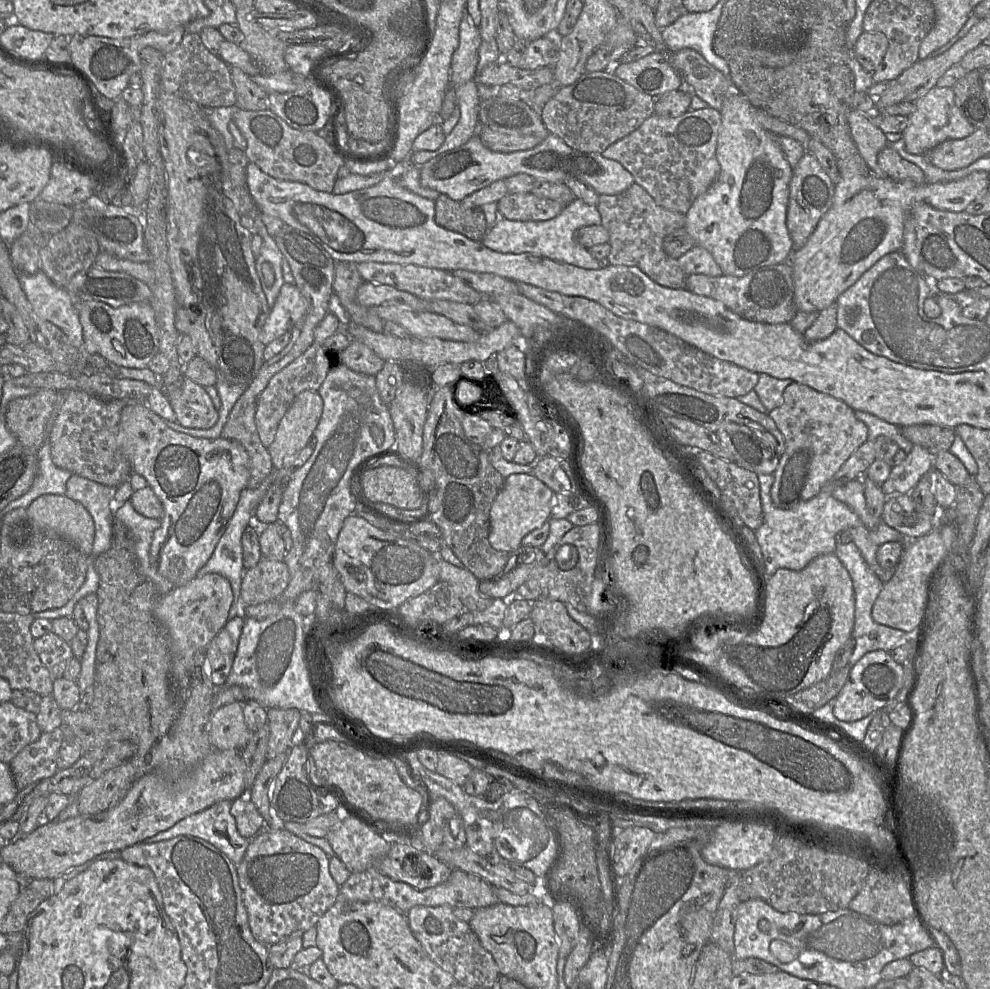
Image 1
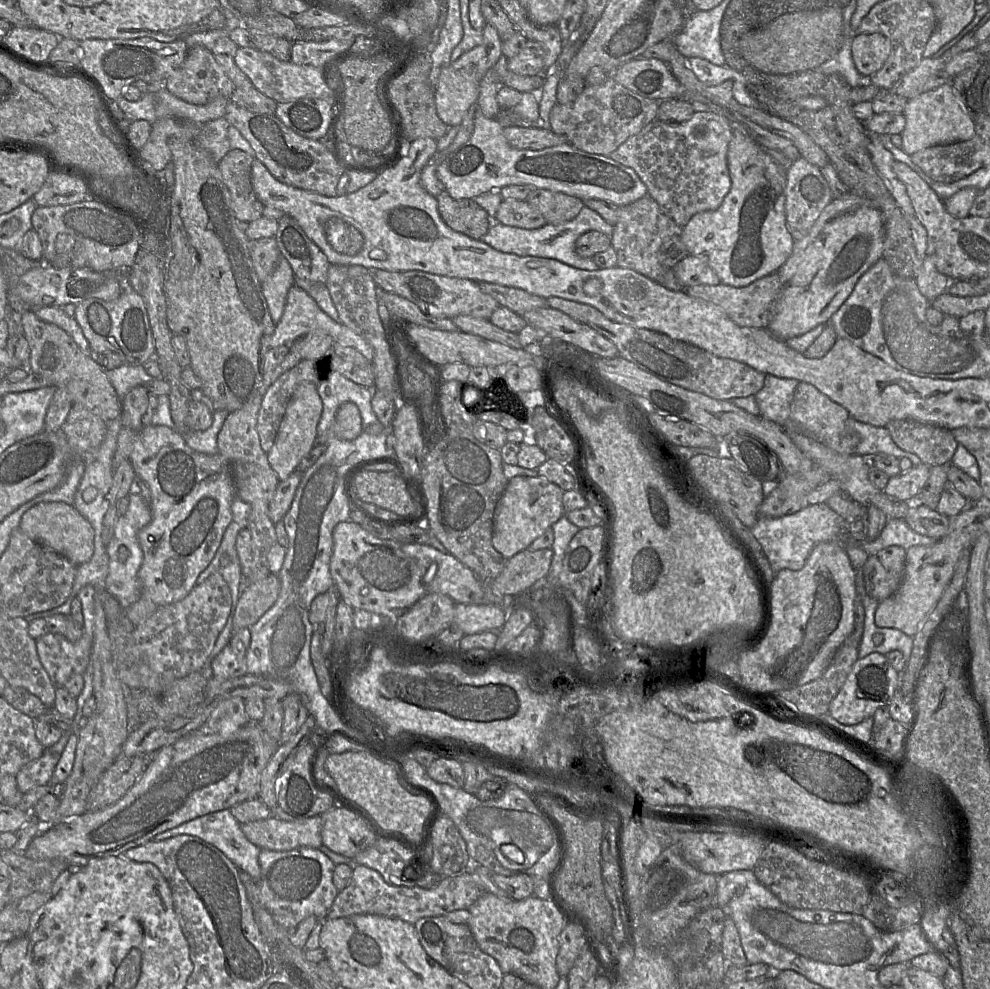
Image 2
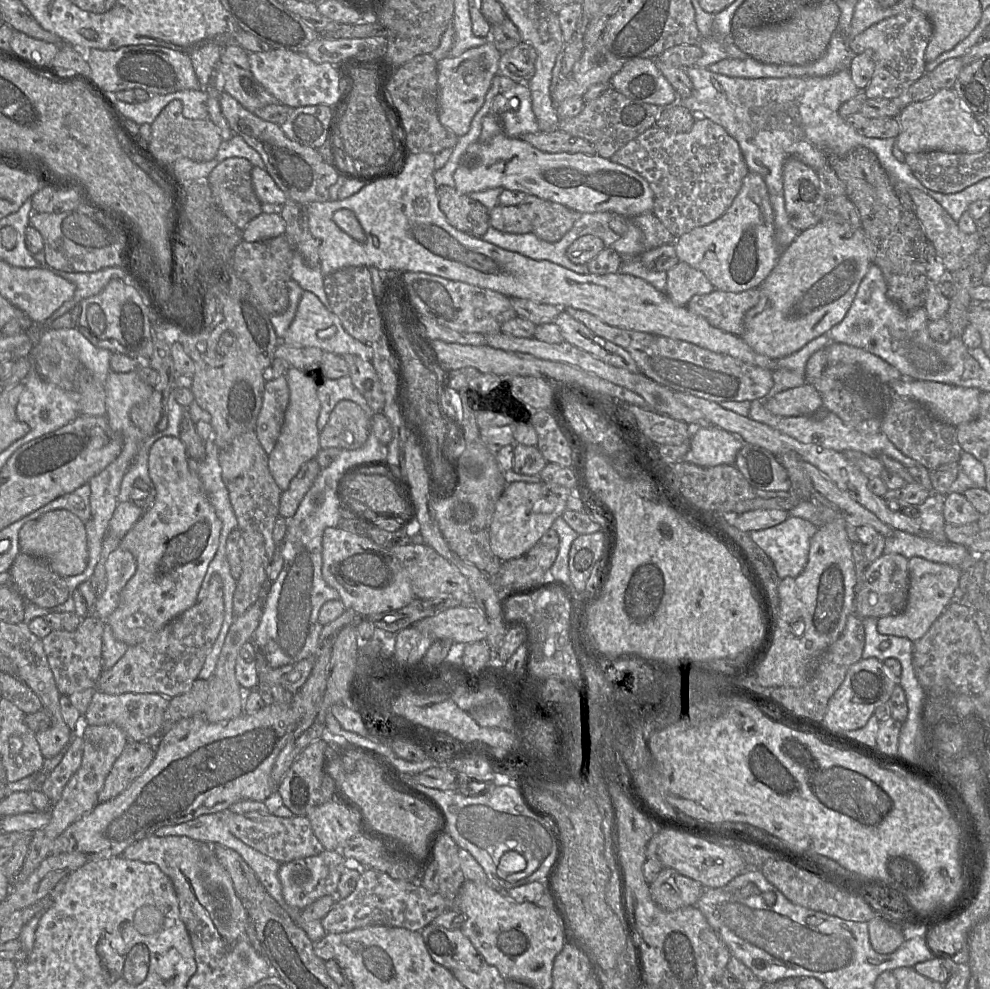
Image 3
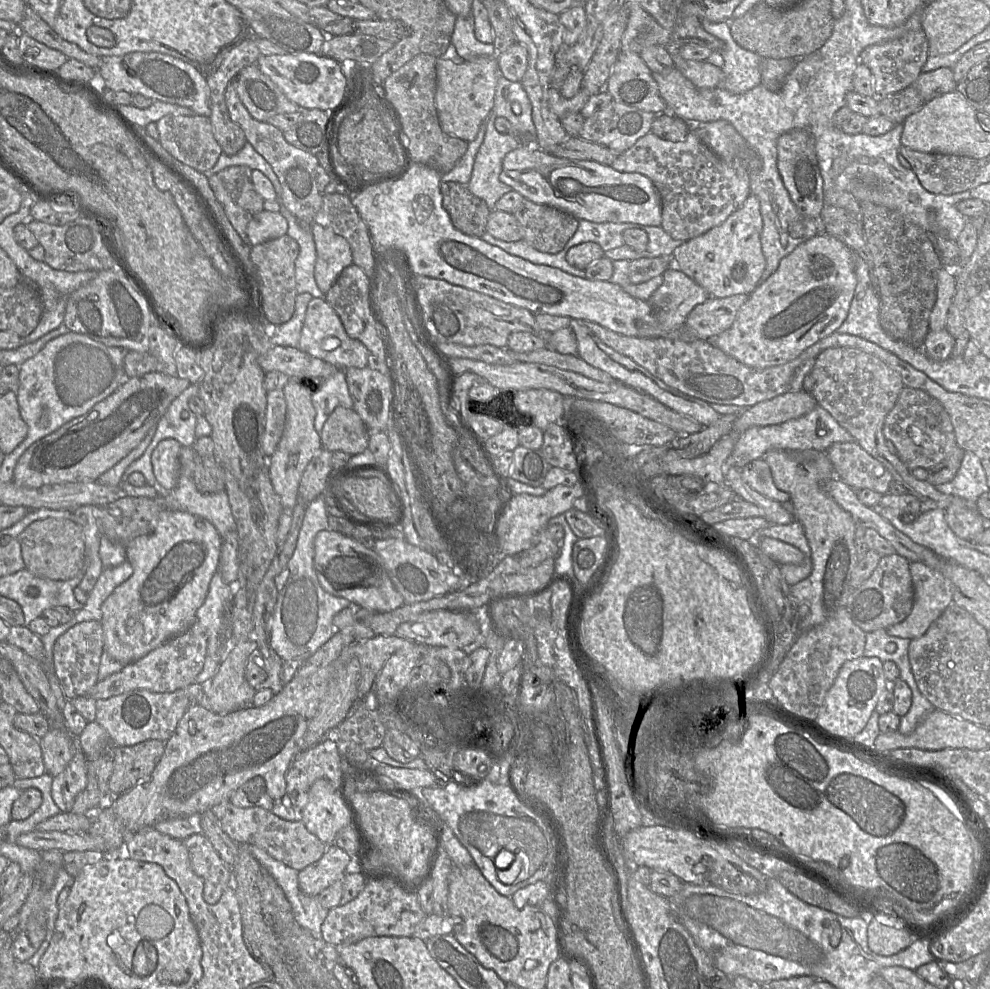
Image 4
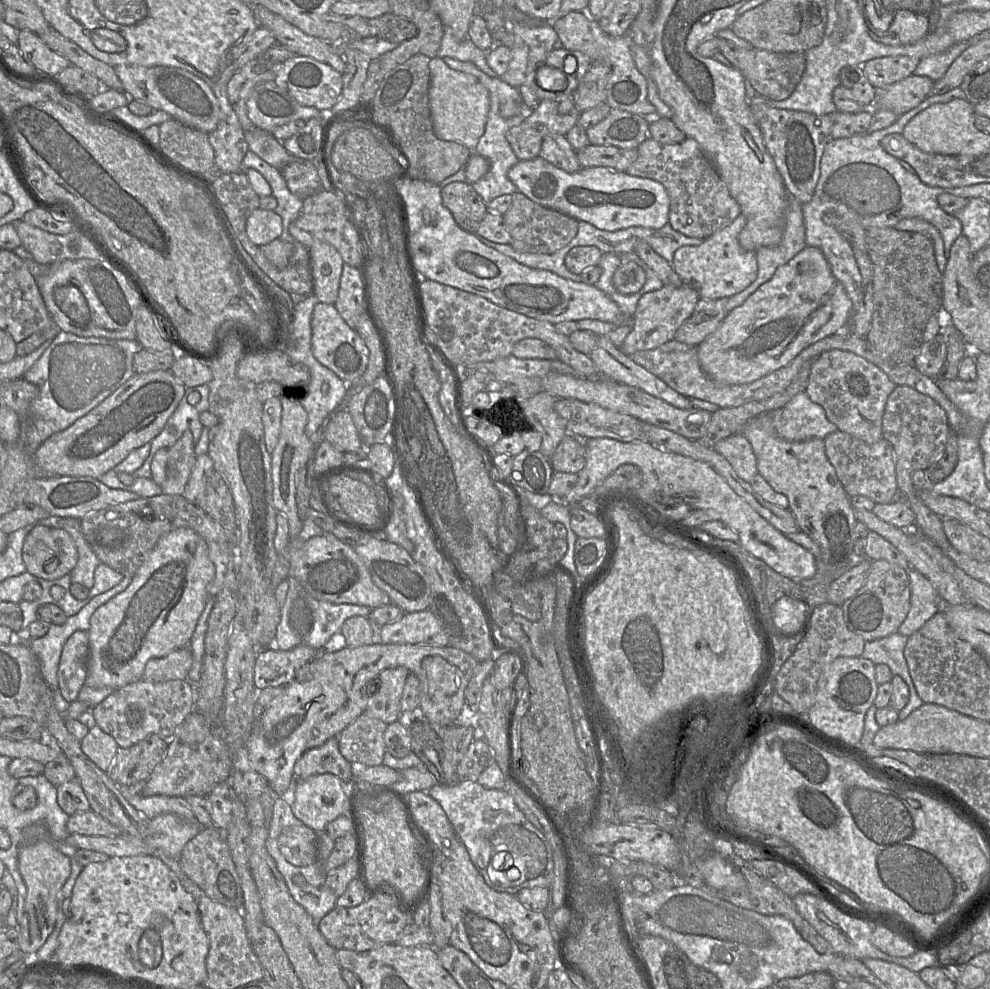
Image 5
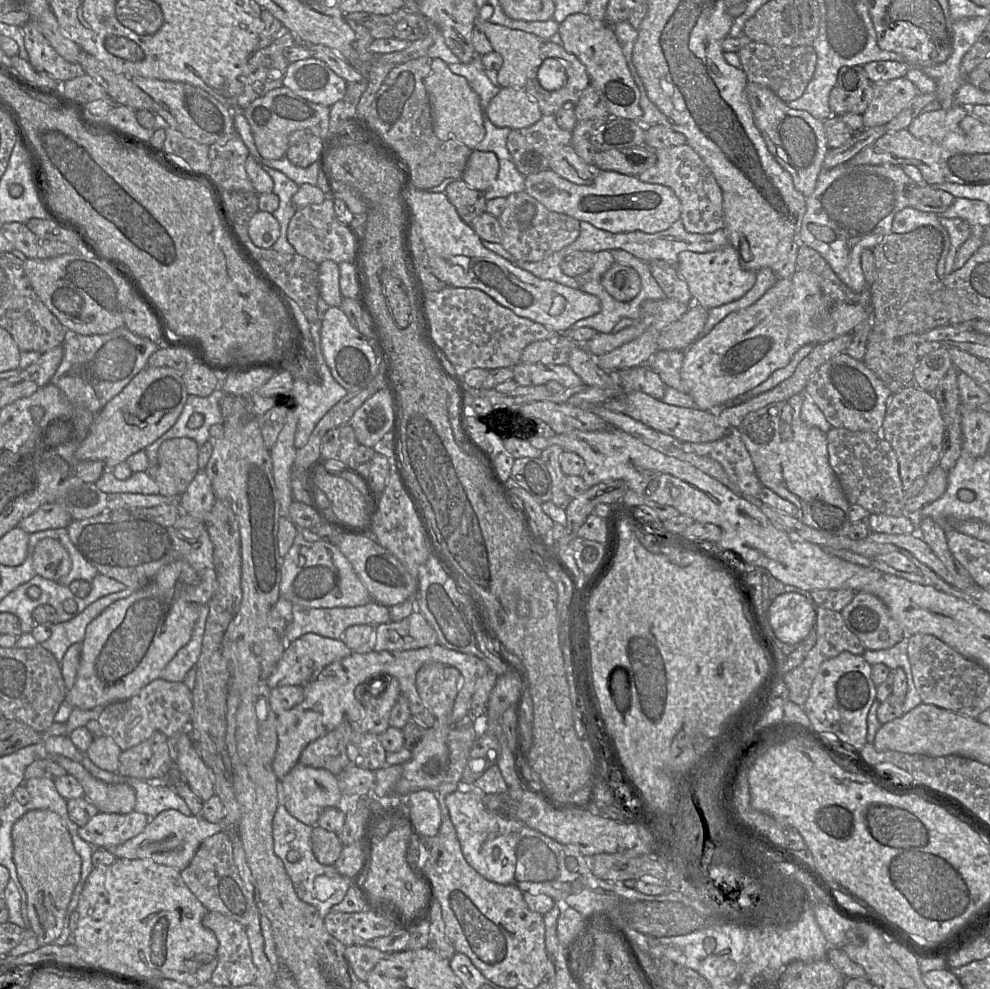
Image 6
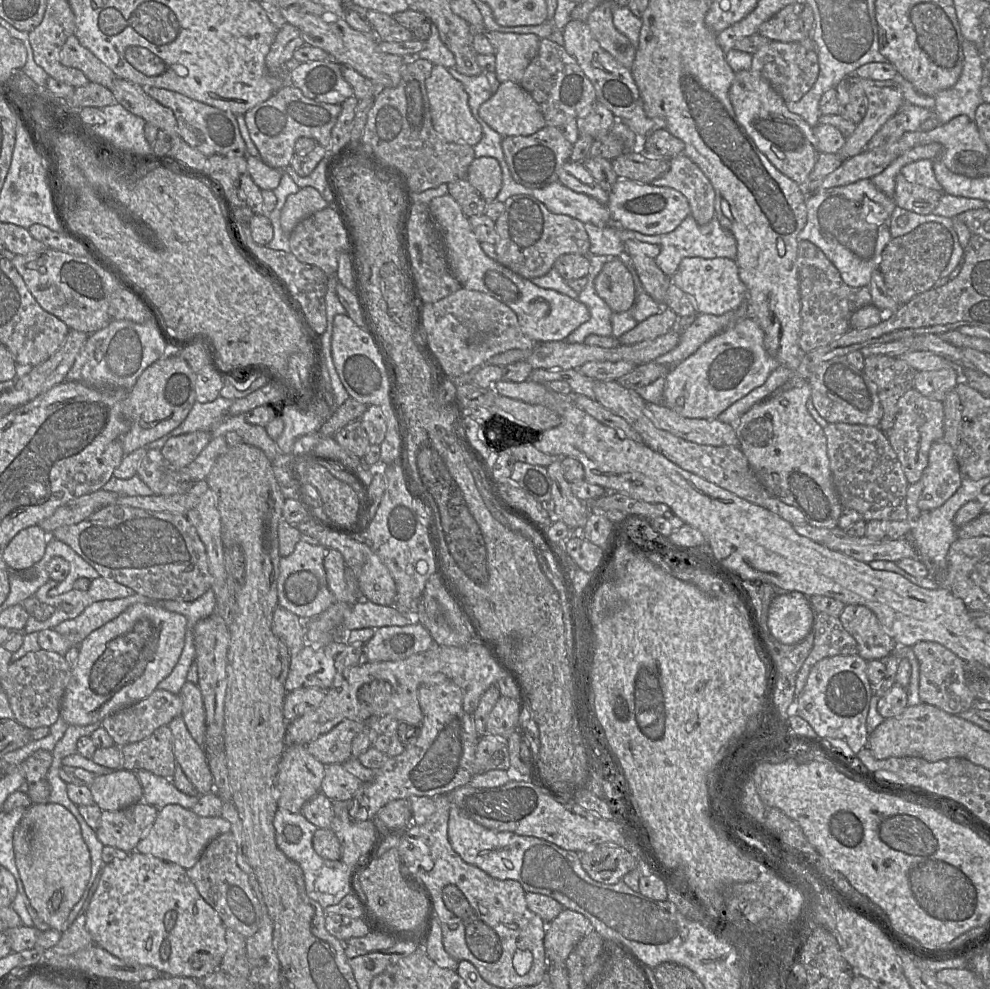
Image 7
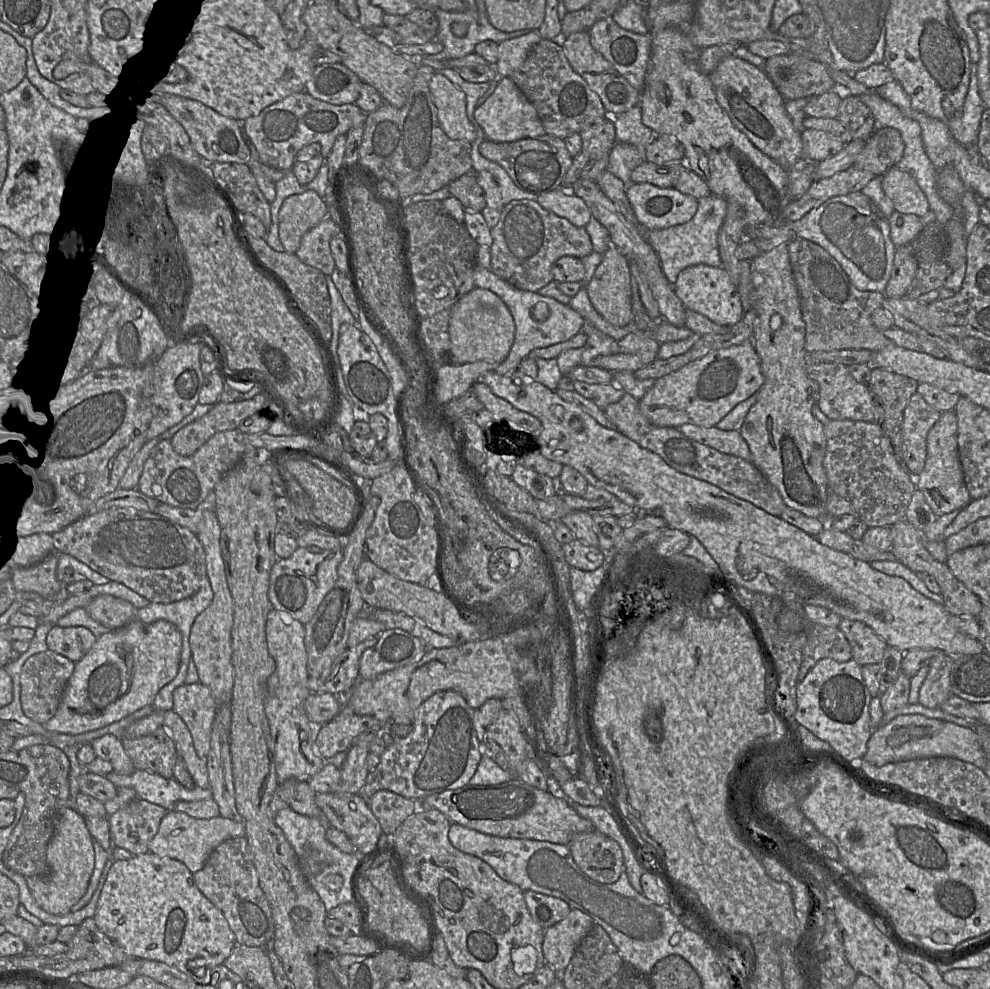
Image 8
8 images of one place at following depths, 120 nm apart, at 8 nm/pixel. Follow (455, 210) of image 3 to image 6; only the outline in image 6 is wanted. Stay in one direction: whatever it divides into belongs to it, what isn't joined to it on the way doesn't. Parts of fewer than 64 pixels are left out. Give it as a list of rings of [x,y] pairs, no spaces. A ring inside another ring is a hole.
[[[456,179],[450,183],[445,194],[461,219],[469,225],[486,212],[488,200],[484,197],[483,192],[470,188],[462,179]]]

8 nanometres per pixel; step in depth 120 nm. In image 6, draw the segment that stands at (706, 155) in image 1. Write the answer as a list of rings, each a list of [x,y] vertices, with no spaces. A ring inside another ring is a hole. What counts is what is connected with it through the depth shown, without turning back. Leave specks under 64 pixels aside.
[[[687,143],[655,150],[656,163],[637,177],[646,183],[660,184],[673,190],[681,204],[680,220],[687,232],[707,234],[724,229],[722,191],[701,157]]]

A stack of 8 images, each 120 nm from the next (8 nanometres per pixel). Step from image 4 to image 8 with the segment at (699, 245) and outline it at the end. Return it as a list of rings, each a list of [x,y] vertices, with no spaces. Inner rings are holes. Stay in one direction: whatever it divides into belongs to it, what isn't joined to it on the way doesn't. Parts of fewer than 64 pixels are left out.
[[[705,264],[689,266],[679,273],[674,284],[674,291],[686,310],[700,313],[719,325],[732,326],[738,323],[744,315],[738,290],[723,267]]]

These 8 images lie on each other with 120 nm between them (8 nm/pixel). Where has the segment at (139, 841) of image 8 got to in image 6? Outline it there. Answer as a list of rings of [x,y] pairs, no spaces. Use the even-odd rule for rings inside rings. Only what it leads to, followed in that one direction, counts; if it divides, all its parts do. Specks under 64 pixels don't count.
[[[135,810],[125,814],[98,812],[87,824],[79,827],[78,834],[95,849],[110,849],[141,833],[149,820],[147,815]]]

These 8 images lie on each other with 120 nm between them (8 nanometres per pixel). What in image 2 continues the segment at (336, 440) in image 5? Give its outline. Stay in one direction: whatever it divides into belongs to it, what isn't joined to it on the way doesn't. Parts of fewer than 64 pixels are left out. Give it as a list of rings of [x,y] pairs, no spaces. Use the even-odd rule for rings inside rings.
[[[343,403],[337,410],[334,422],[322,435],[317,435],[314,445],[326,445],[333,438],[354,440],[362,432],[362,419],[356,404]]]

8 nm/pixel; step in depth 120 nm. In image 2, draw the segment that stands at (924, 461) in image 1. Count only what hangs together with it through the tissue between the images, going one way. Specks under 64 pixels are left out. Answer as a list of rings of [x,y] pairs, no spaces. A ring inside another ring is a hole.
[[[920,463],[908,471],[890,477],[884,493],[901,501],[914,501],[929,478],[930,466]]]

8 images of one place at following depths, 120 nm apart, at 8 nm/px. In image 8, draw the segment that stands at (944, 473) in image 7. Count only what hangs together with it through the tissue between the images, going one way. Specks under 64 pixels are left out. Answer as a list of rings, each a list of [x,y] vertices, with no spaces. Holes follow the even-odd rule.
[[[943,412],[929,430],[926,438],[926,461],[921,473],[915,477],[916,489],[920,490],[936,516],[962,510],[972,500],[967,491],[957,443],[957,417],[954,412]]]

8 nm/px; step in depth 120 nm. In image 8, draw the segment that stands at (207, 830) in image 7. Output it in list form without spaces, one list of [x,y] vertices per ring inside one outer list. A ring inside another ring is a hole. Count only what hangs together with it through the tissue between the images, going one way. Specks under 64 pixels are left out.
[[[173,809],[167,810],[162,818],[157,833],[149,844],[149,852],[160,857],[170,857],[182,862],[191,873],[203,868],[212,850],[225,840],[245,835],[245,826],[241,821],[234,821],[221,816],[210,819],[197,819]]]

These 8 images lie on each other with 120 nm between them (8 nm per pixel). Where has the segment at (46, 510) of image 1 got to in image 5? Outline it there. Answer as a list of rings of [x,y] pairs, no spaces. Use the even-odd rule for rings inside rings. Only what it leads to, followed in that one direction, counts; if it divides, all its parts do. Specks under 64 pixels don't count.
[[[37,525],[26,536],[22,556],[27,572],[44,580],[69,574],[78,561],[71,535],[58,528]]]

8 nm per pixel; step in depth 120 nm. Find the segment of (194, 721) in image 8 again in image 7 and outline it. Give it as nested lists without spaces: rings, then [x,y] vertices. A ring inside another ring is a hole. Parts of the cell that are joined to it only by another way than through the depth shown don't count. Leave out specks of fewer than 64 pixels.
[[[185,682],[178,693],[182,700],[181,716],[192,738],[200,745],[205,742],[205,710],[197,684]]]

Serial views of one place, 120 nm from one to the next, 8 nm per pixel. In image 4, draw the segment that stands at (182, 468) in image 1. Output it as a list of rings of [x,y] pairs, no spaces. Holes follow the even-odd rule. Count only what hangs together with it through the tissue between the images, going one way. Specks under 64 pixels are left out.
[[[173,438],[159,442],[151,455],[151,464],[157,482],[172,490],[181,475],[180,450],[182,445]],[[167,508],[163,509],[158,514],[155,526],[151,532],[138,536],[125,545],[126,557],[133,567],[133,573],[126,581],[113,590],[101,606],[102,618],[100,623],[104,632],[104,651],[106,651],[113,659],[125,665],[139,660],[166,641],[187,631],[197,620],[197,610],[204,603],[208,593],[210,581],[215,572],[218,570],[220,548],[221,536],[214,525],[208,520],[181,510],[172,510]]]

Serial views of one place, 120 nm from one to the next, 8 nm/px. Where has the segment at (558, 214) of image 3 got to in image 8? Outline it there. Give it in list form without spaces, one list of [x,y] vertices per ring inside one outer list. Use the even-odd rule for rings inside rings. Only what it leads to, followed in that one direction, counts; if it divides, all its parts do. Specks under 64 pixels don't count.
[[[522,199],[506,204],[498,223],[491,229],[493,243],[490,247],[491,270],[499,278],[525,291],[538,292],[553,280],[552,265],[562,256],[584,258],[593,251],[592,242],[584,227],[576,227],[566,218],[544,209],[537,201]]]

